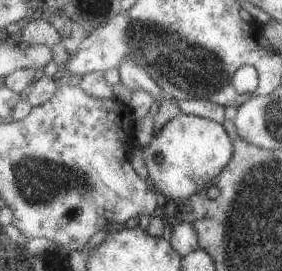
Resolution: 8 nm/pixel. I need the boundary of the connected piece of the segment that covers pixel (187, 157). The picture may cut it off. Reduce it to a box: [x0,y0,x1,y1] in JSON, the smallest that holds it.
[145,113,236,202]

